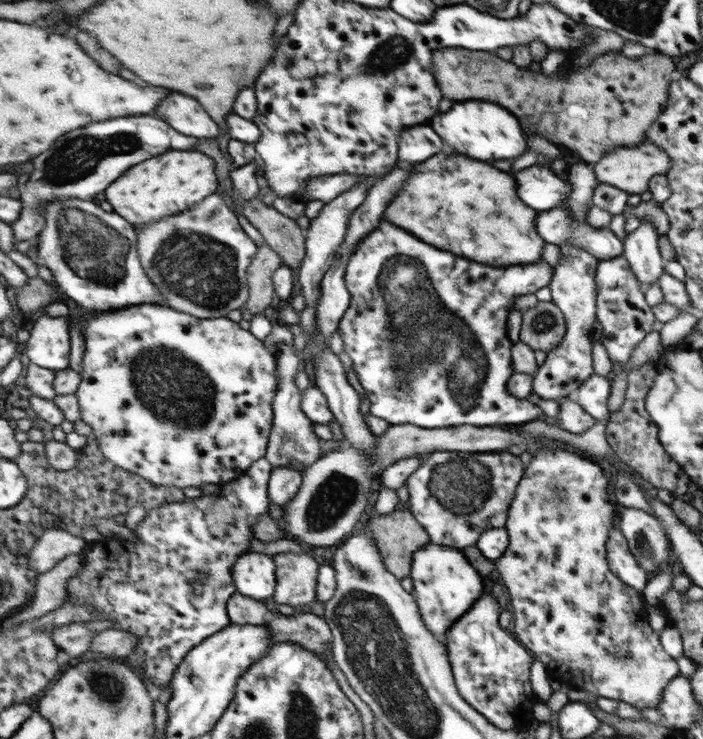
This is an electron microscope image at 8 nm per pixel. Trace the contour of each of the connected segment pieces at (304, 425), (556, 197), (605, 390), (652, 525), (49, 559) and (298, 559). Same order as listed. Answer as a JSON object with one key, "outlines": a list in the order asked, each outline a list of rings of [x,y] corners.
{"outlines":[[[[275,344],[273,347],[273,354],[277,358],[277,382],[276,395],[272,399],[272,434],[269,437],[267,450],[265,453],[265,460],[272,466],[283,468],[296,468],[299,472],[305,470],[310,464],[313,464],[321,455],[320,439],[313,432],[311,422],[305,417],[305,414],[300,409],[300,394],[294,383],[294,376],[300,370],[301,360],[300,356],[293,354],[294,348],[288,344]]],[[[533,165],[513,174],[517,178],[517,194],[521,200],[533,210],[551,210],[561,207],[566,196],[572,190],[567,180],[557,178],[557,175],[543,165]]],[[[591,373],[591,376],[577,388],[572,396],[585,413],[595,421],[603,422],[604,425],[609,422],[609,416],[611,416],[607,410],[607,400],[611,390],[610,380]]],[[[623,507],[618,511],[618,529],[627,539],[629,549],[649,576],[667,562],[667,540],[659,522],[643,510]]],[[[48,528],[30,550],[28,557],[32,559],[32,566],[45,573],[57,566],[66,556],[81,555],[87,543],[83,537],[71,534],[68,530]]],[[[277,553],[275,560],[275,592],[271,600],[287,606],[310,605],[316,598],[317,562],[305,553]]]]}

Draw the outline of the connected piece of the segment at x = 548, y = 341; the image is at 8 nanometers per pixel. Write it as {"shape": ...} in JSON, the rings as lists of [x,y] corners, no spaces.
{"shape":[[[537,301],[535,306],[521,313],[518,340],[531,351],[551,351],[565,332],[562,312],[551,301]]]}

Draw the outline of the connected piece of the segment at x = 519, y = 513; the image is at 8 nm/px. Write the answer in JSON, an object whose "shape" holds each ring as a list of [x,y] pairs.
{"shape":[[[545,447],[537,448],[535,455],[532,456],[524,470],[524,476],[520,478],[516,486],[516,496],[508,509],[507,522],[503,526],[508,533],[508,546],[499,558],[493,560],[494,567],[503,580],[507,594],[509,594],[512,616],[510,627],[513,634],[529,649],[534,660],[545,665],[550,680],[566,684],[569,689],[591,692],[595,697],[603,696],[611,698],[611,700],[620,700],[636,709],[655,709],[661,702],[667,684],[678,673],[678,666],[676,659],[671,658],[660,645],[659,634],[653,633],[651,627],[647,626],[648,612],[643,610],[643,606],[641,606],[641,592],[621,582],[608,566],[607,542],[608,533],[614,527],[615,512],[613,510],[615,508],[609,504],[609,496],[607,496],[607,480],[601,474],[599,466],[589,462],[586,457],[581,458],[576,453],[560,448],[554,450]]]}

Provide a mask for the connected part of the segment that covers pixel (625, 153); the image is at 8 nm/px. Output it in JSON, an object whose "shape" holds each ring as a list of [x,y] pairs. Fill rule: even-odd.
{"shape":[[[645,140],[634,147],[612,150],[599,161],[587,165],[591,167],[594,177],[599,183],[618,188],[630,195],[645,192],[647,190],[647,178],[651,179],[656,174],[665,175],[672,166],[671,159],[672,156],[669,156],[664,148]]]}

